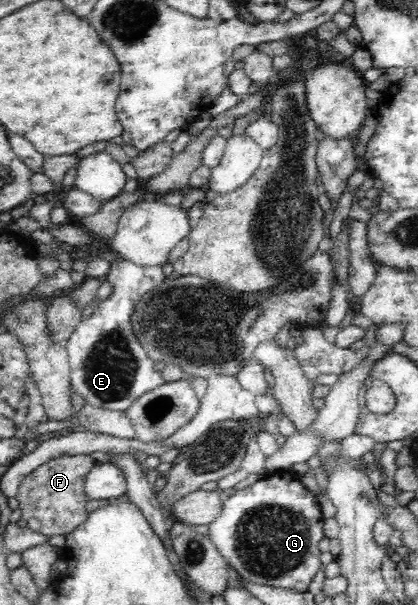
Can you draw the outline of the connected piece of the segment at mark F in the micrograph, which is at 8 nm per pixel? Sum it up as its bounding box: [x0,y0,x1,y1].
[16,455,98,537]

